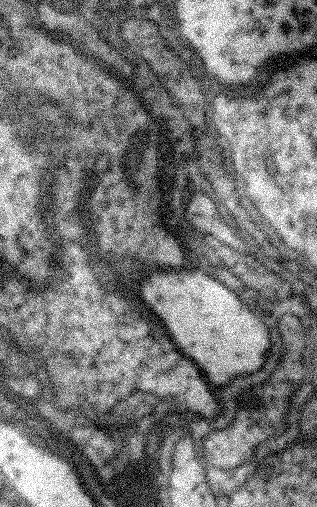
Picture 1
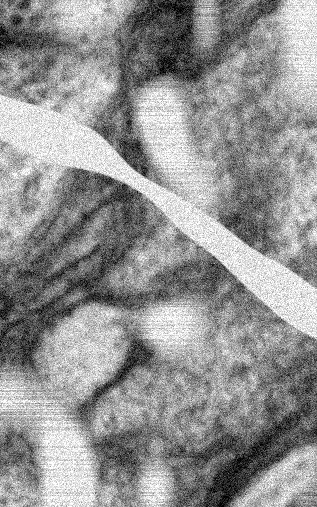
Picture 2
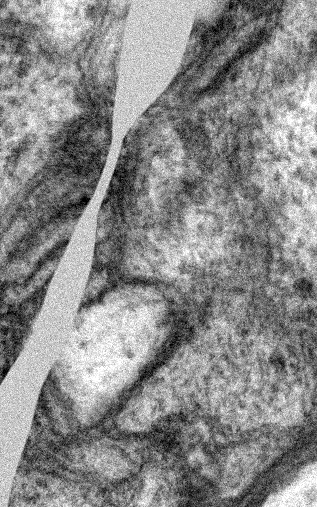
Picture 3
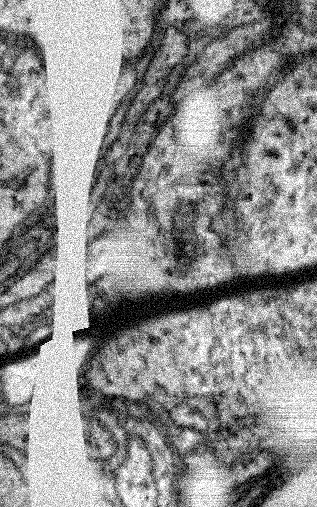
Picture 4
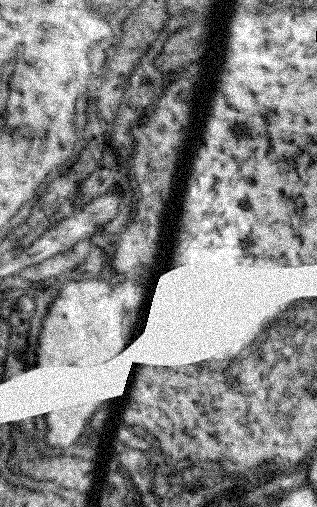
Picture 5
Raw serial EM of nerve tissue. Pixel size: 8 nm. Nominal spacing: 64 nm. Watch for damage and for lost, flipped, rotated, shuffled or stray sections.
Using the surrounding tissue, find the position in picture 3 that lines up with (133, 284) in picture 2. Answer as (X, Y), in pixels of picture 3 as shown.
(163, 268)

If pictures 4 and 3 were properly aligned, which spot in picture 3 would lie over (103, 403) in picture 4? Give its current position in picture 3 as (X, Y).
(116, 440)

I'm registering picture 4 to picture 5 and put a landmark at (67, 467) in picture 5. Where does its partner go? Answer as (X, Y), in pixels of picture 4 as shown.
(9, 432)

